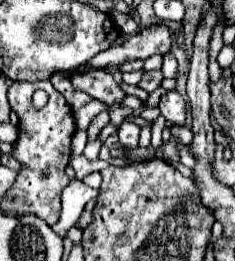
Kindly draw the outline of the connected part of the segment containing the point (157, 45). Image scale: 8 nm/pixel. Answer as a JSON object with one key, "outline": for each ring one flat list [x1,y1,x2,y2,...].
{"outline":[[151,24,145,26,143,30,139,30,137,34,129,36,123,44,117,44,105,52,101,52,99,56,95,56,95,60,89,62,89,66,93,68,105,68,109,64,121,66,127,60,135,60,135,58,149,58,153,54,167,54,171,50,173,44,173,32,169,30,169,26,165,24]]}

